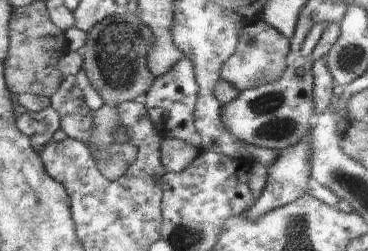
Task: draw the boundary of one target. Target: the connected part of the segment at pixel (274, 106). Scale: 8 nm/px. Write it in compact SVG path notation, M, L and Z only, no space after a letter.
M300 55L285 68L282 76L276 82L240 91L234 100L223 106L221 118L232 136L244 144L281 151L300 139L306 139L314 121L313 116L323 113L331 104L332 89L336 85L334 82L325 57L314 61L311 56Z

